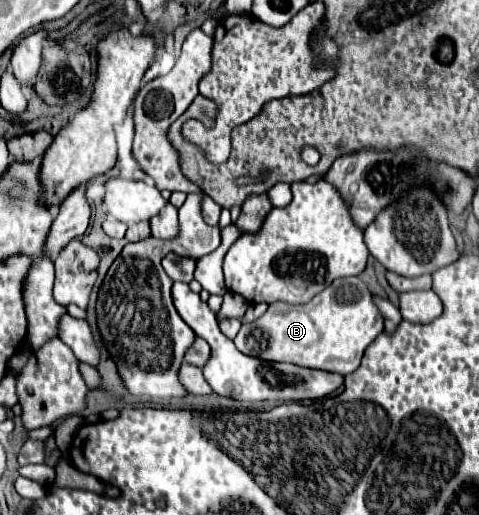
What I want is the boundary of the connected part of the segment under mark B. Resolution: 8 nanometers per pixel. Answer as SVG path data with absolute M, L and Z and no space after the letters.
M360 277L336 279L306 305L270 303L266 315L248 325L246 343L236 343L244 355L264 361L286 361L300 367L348 375L358 369L364 349L384 331L384 317L374 303L374 293Z

